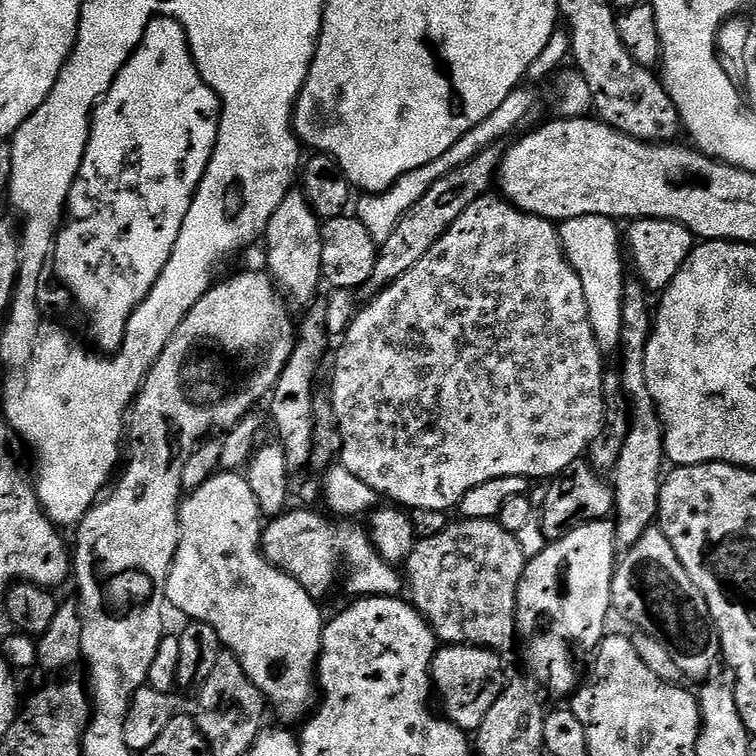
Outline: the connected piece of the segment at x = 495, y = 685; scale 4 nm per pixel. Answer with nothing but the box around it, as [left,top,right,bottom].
[430,644,506,734]

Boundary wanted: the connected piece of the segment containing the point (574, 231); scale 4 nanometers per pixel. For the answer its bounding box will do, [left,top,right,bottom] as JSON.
[559,216,626,354]

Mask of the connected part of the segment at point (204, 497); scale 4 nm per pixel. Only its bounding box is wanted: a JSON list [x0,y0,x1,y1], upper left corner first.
[167,470,325,720]

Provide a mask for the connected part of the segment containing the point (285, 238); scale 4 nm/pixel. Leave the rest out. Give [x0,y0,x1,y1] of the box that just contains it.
[262,190,324,306]

